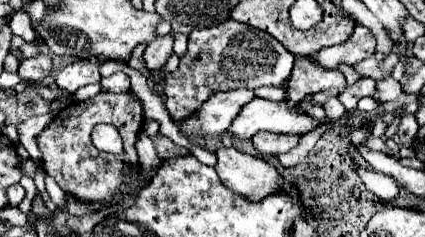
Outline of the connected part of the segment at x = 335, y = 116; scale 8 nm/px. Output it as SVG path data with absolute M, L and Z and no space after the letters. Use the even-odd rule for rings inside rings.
M330 98L326 104L324 104L324 110L326 110L326 116L332 120L332 122L338 122L344 114L346 114L346 108L342 106L342 102L338 98Z

